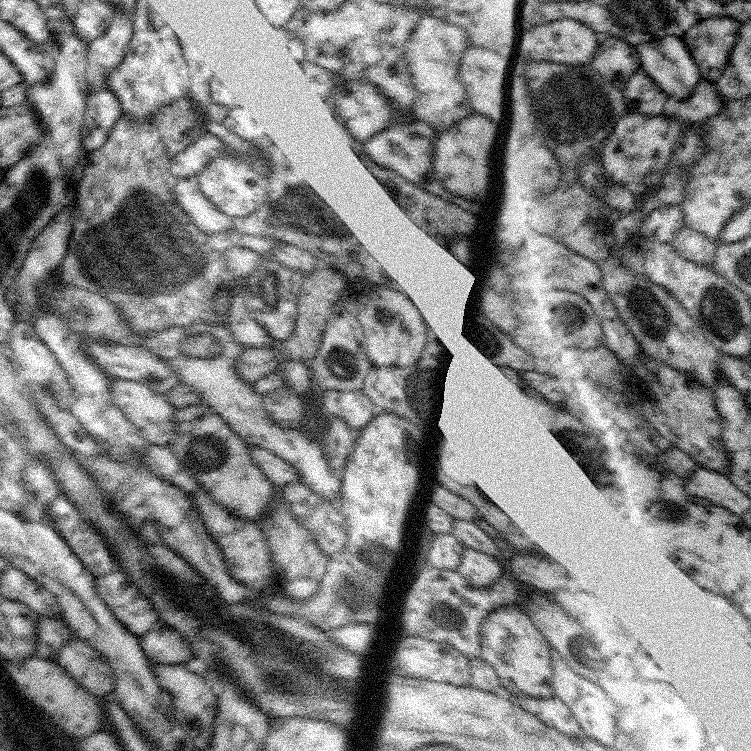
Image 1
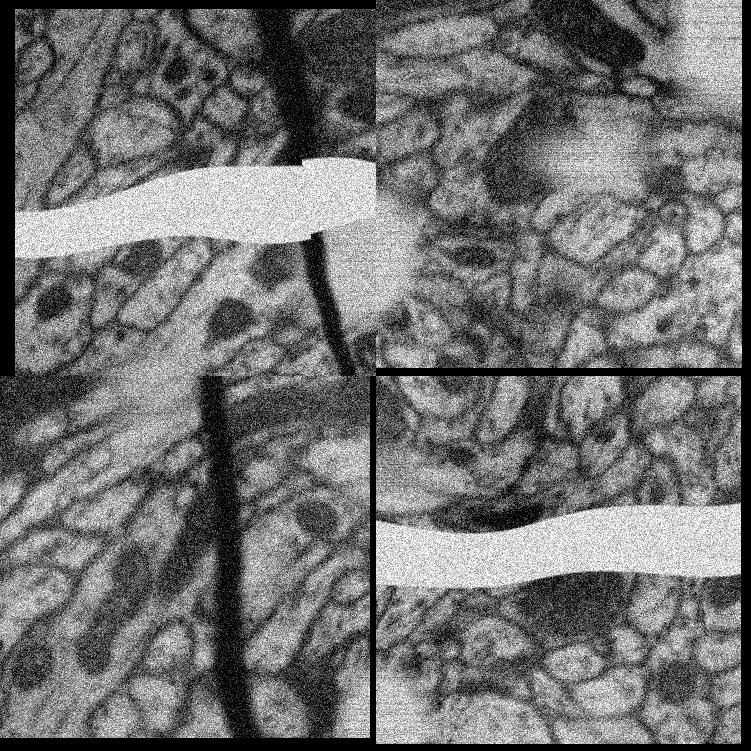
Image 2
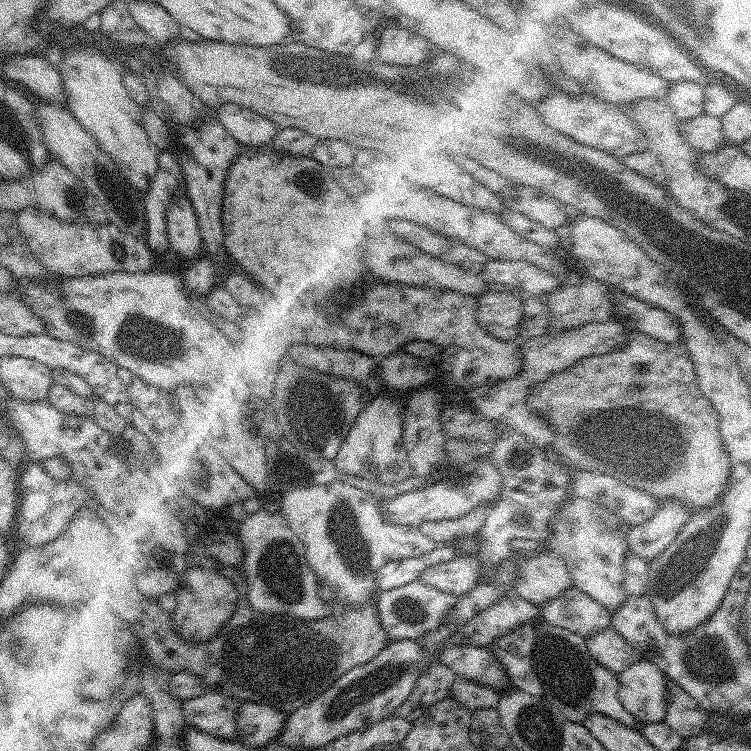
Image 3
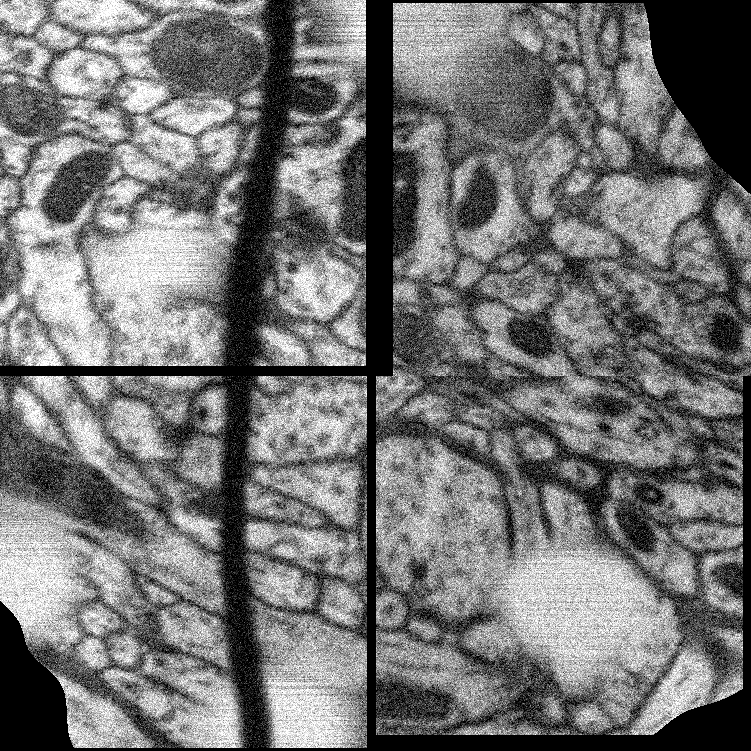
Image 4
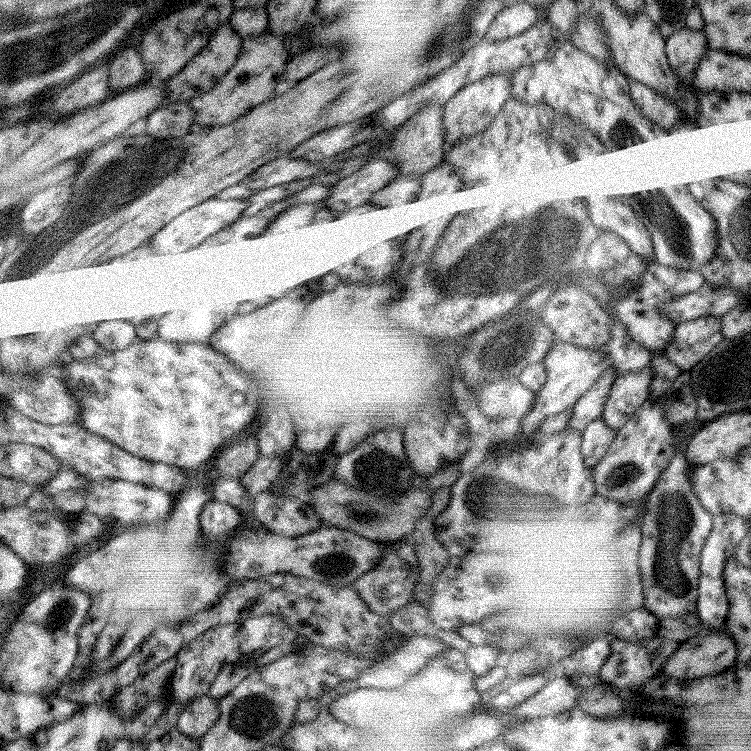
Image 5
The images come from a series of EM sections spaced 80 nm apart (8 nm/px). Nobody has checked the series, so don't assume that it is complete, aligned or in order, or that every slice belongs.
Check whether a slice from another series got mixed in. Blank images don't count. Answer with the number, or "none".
none

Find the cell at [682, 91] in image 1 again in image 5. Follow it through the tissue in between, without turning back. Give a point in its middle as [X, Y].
[710, 654]

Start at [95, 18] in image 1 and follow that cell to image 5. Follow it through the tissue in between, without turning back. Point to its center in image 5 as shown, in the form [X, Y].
[727, 114]

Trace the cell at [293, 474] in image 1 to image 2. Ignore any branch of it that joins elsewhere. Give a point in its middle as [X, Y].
[303, 569]

